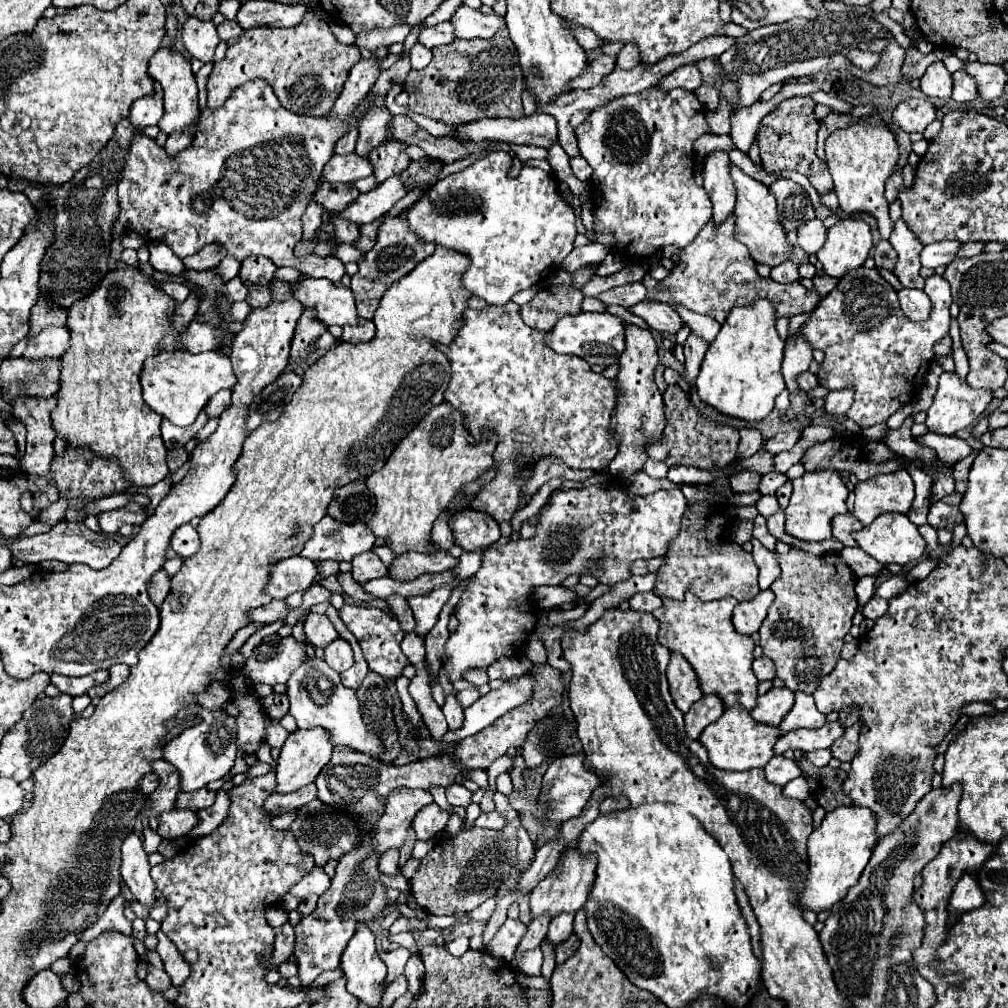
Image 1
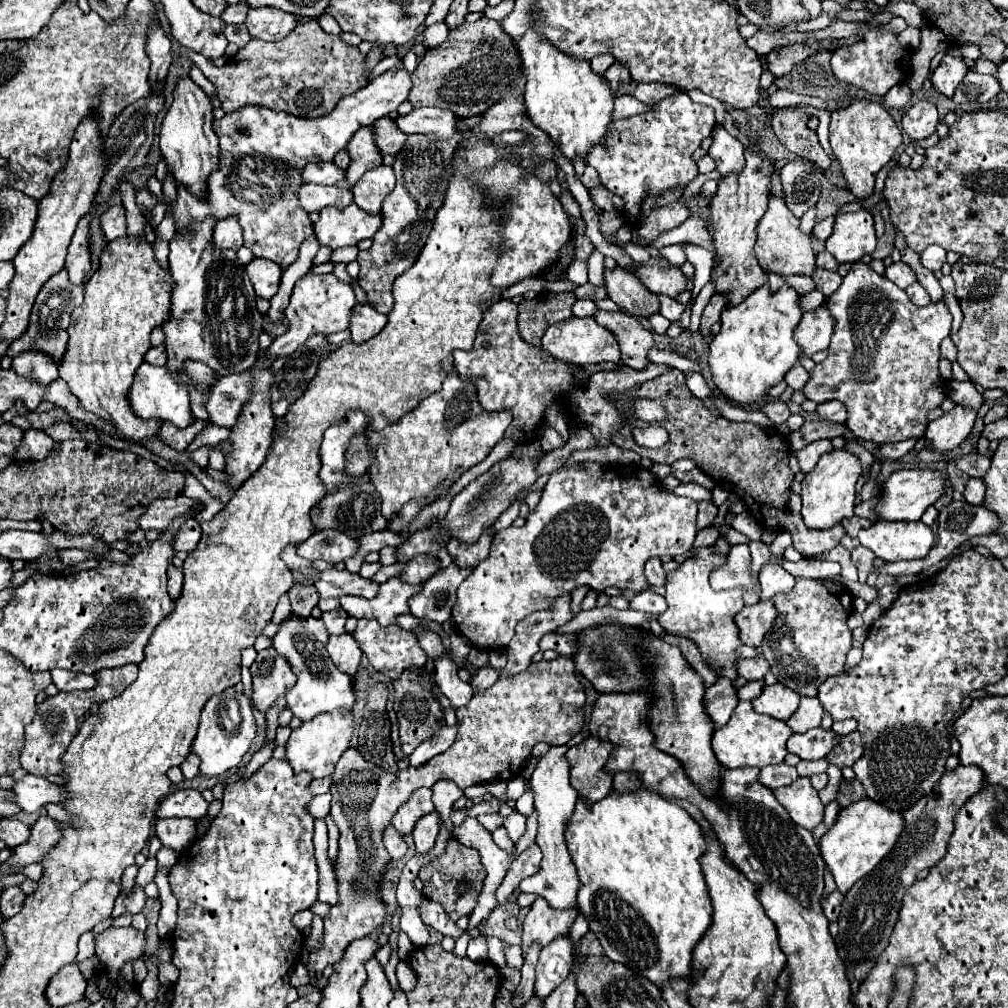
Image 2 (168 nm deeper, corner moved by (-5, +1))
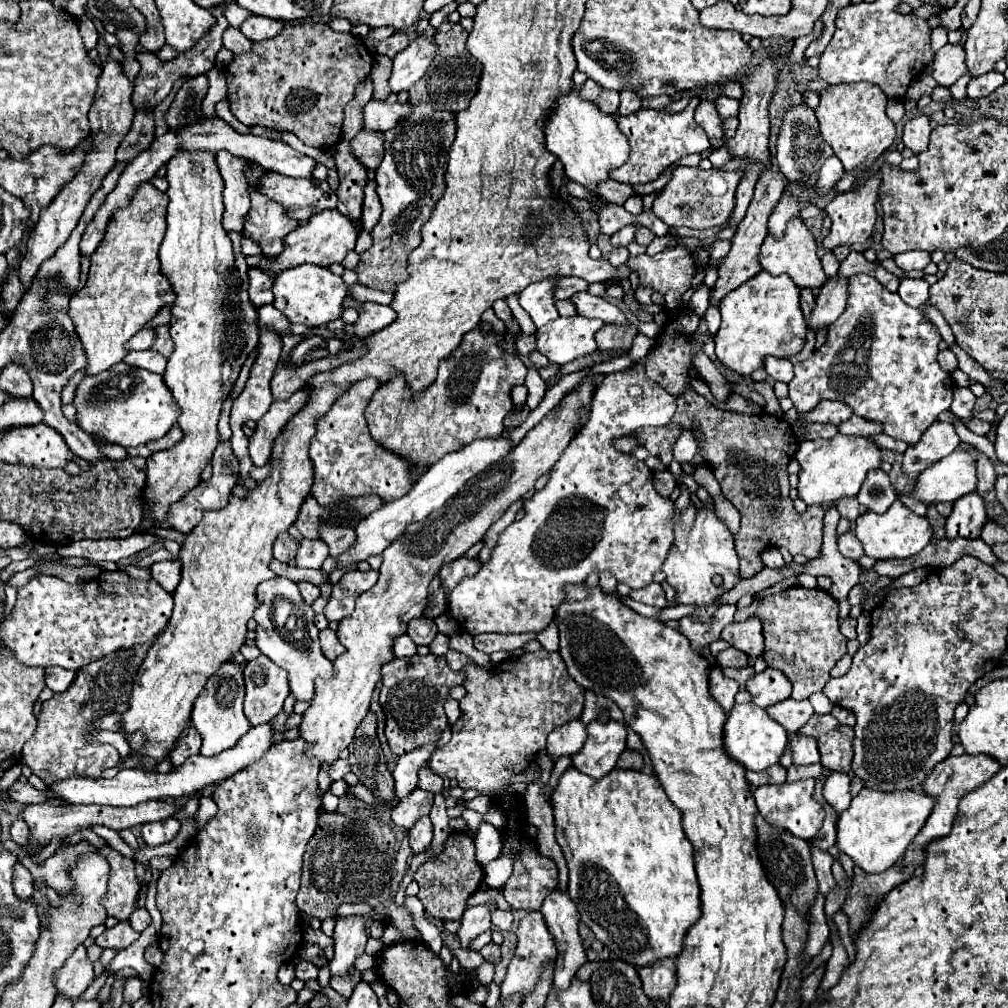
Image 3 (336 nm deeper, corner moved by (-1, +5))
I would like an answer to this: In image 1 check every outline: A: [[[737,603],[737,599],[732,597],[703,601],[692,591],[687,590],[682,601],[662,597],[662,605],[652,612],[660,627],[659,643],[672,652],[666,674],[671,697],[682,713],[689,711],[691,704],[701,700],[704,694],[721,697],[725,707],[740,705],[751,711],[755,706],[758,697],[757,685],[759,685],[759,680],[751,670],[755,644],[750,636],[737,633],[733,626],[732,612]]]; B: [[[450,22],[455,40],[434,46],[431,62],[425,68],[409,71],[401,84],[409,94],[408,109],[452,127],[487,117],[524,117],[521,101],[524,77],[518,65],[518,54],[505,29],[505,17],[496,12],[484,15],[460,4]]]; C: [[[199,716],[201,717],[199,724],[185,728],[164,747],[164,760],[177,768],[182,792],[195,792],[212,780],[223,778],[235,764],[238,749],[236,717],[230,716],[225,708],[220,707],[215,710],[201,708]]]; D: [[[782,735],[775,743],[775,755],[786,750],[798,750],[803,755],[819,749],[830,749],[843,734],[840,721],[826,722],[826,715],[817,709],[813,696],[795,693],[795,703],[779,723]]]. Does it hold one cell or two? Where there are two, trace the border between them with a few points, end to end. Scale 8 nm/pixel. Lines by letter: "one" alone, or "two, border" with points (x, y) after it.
A: two, border (672, 653), (674, 651), (680, 653), (694, 669), (703, 694)
B: two, border (504, 28), (500, 28), (491, 37), (487, 38), (477, 36), (456, 38)
C: one
D: two, border (826, 723), (813, 728), (792, 729), (782, 735)

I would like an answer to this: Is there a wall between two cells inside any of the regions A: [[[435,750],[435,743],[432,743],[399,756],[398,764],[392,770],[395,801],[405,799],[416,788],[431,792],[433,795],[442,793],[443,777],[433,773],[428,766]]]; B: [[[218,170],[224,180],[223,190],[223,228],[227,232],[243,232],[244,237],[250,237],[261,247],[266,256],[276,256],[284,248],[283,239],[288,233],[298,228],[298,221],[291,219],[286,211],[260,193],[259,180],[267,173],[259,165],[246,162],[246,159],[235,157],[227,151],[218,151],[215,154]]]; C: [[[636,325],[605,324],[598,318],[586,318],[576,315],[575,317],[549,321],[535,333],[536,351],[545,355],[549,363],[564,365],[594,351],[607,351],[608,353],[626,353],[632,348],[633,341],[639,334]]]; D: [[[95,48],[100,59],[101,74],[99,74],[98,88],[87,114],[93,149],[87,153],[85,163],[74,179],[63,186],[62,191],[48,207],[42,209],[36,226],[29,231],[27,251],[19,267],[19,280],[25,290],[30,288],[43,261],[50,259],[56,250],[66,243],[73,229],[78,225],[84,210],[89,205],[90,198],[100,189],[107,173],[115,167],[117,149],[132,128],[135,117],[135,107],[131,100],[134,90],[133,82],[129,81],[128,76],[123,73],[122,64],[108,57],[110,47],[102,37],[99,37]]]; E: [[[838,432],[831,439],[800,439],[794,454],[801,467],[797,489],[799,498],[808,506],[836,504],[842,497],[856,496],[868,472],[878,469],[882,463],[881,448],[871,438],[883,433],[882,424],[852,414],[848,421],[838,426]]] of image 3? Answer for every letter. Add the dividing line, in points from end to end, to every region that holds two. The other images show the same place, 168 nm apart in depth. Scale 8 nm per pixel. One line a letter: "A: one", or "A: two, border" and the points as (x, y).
A: two, border (427, 764), (425, 763), (417, 771), (417, 787)
B: two, border (249, 163), (246, 177), (251, 184), (248, 189), (250, 208), (244, 218), (243, 231)
C: two, border (604, 323), (593, 335), (596, 342), (596, 350)
D: one
E: two, border (839, 432), (846, 435), (863, 435), (870, 438)

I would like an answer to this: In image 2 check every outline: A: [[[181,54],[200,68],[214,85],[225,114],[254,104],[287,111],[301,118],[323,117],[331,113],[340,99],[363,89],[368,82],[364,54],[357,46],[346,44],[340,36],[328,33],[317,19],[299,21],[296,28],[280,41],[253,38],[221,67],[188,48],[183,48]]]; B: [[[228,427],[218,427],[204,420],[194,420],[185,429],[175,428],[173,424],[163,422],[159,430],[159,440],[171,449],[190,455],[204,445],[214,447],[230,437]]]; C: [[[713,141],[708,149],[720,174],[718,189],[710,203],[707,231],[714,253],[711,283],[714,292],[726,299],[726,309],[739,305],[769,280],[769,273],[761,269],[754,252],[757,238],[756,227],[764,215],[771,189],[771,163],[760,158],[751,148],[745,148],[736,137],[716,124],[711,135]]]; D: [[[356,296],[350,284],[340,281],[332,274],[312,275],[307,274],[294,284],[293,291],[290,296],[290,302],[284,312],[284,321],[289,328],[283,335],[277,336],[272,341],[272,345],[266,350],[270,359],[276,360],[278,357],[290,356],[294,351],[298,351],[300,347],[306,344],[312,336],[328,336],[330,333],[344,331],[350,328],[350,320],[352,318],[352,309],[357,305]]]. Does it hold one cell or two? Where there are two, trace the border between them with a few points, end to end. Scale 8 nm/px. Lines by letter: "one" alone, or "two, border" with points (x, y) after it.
A: one
B: two, border (209, 424), (193, 439), (184, 451)
C: two, border (745, 148), (743, 150), (744, 163), (742, 170), (738, 174), (731, 173), (720, 179)
D: one

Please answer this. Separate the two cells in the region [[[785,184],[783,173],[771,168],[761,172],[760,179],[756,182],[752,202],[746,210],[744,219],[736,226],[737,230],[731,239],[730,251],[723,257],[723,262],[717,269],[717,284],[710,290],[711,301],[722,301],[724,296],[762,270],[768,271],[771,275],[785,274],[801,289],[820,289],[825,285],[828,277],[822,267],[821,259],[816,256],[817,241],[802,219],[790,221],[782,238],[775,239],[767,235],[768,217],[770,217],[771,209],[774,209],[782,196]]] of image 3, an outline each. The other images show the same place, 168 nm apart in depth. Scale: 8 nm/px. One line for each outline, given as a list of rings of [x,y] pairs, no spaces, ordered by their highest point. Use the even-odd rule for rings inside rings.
[[[766,169],[761,172],[760,179],[756,182],[754,196],[748,209],[746,210],[744,219],[737,225],[736,234],[731,239],[731,248],[729,253],[724,256],[723,262],[717,269],[718,280],[714,289],[710,290],[710,298],[713,302],[720,302],[724,296],[734,291],[744,283],[760,273],[763,270],[760,264],[759,255],[764,239],[767,236],[767,222],[770,217],[771,209],[774,209],[778,203],[782,192],[785,189],[786,180],[783,173],[776,172],[774,169]]]
[[[793,219],[789,222],[782,238],[775,239],[770,235],[766,236],[759,255],[760,264],[763,270],[768,271],[771,275],[787,275],[801,289],[820,289],[825,285],[828,277],[822,267],[821,259],[816,256],[816,242],[803,220]]]

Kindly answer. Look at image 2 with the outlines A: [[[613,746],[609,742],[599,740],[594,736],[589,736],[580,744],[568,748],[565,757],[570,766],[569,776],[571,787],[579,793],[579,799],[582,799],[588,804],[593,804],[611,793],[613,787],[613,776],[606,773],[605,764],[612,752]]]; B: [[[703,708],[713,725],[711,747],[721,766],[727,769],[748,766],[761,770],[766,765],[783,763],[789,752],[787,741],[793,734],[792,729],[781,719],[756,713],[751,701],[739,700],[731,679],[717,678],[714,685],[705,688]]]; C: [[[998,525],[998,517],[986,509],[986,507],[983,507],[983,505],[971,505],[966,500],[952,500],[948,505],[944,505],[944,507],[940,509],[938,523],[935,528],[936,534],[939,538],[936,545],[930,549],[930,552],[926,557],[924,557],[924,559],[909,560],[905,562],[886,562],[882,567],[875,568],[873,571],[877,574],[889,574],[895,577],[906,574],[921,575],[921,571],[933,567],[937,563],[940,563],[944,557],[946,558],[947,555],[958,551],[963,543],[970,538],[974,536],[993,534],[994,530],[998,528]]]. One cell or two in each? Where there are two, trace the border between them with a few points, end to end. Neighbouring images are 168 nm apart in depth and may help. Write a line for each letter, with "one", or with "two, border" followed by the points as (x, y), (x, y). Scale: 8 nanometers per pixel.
A: one
B: two, border (738, 699), (727, 721), (713, 730)
C: one

